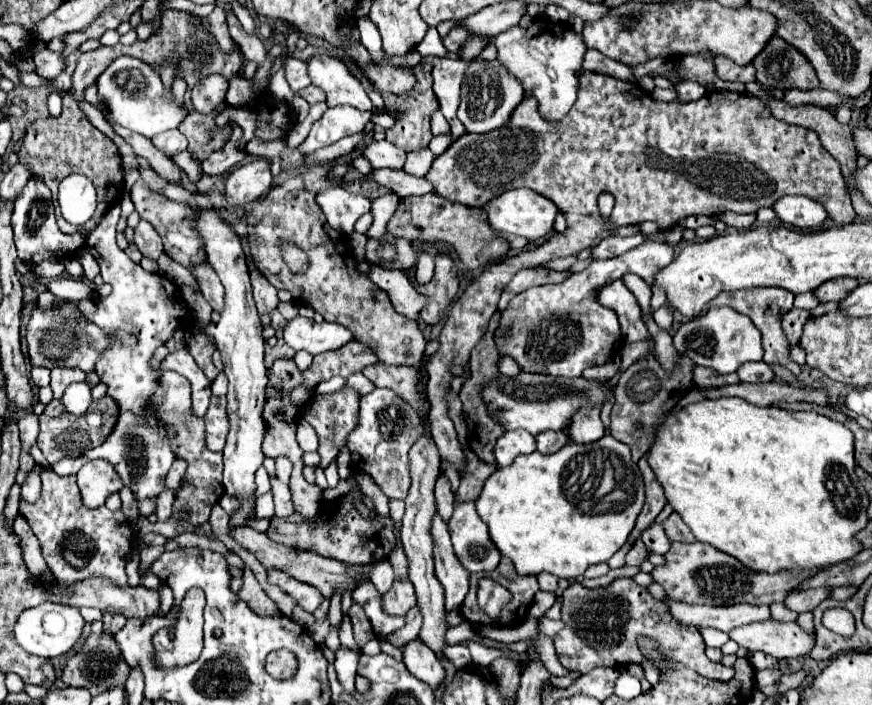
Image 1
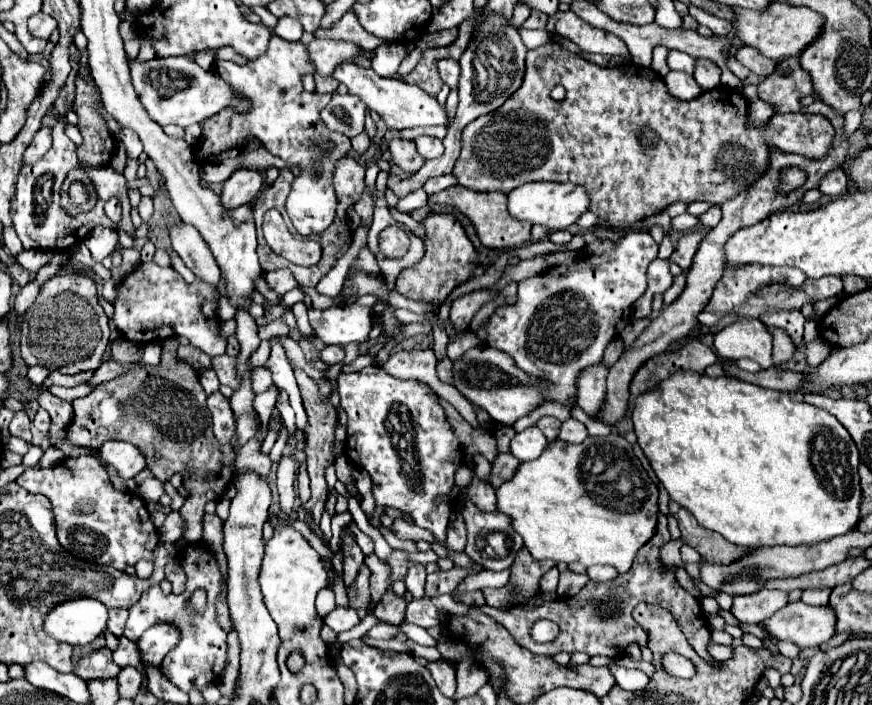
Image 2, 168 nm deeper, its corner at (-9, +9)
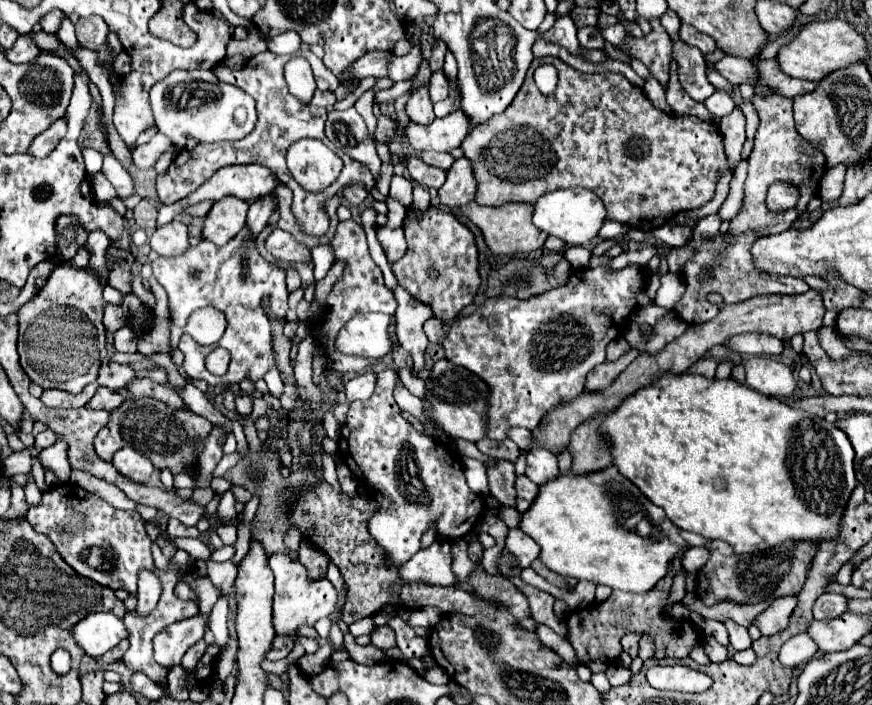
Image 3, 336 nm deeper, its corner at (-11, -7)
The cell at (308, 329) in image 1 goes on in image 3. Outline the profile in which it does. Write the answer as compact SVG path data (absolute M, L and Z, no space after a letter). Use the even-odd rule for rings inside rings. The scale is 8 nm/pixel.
M359 314L353 316L337 338L337 350L353 356L383 358L393 350L391 336L387 332L393 316L387 314Z

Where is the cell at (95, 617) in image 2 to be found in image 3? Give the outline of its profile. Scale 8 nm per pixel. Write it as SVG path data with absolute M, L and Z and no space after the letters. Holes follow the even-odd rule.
M93 614L83 618L75 628L73 636L77 644L85 650L87 656L99 658L113 646L117 646L121 640L129 638L127 626L121 618L113 614Z

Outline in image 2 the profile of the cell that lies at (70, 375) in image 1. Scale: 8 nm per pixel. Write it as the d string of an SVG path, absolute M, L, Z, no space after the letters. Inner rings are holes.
M53 370L53 372L47 376L47 380L45 380L43 388L49 388L51 384L55 384L55 386L67 386L67 388L73 388L73 386L85 384L91 376L93 376L93 372L91 372L91 370L89 370L89 372L73 374L73 376L69 376L69 374L61 374L59 370Z

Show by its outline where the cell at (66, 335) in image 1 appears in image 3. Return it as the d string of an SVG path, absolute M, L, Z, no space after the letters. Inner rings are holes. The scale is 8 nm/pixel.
M71 260L59 262L59 264L55 266L55 270L51 272L47 284L33 296L31 302L27 302L27 304L19 310L19 342L17 342L17 350L19 350L19 356L21 356L21 366L23 366L25 374L31 378L31 382L37 382L41 388L57 388L57 390L65 390L65 392L71 392L71 394L79 394L89 382L95 382L95 380L97 380L99 366L105 362L105 356L107 356L107 350L105 350L103 310L105 310L105 300L103 300L103 284L101 284L101 278L99 278L91 268L75 268L75 266L71 264Z

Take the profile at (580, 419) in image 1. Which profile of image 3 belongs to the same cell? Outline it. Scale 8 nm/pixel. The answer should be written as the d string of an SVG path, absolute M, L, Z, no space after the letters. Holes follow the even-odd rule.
M631 348L631 350L629 350L627 354L623 354L619 360L599 364L595 370L591 370L591 372L587 374L587 384L585 384L585 388L607 388L607 384L611 384L611 380L615 380L615 376L619 376L619 372L623 372L637 356L639 356L639 350Z

